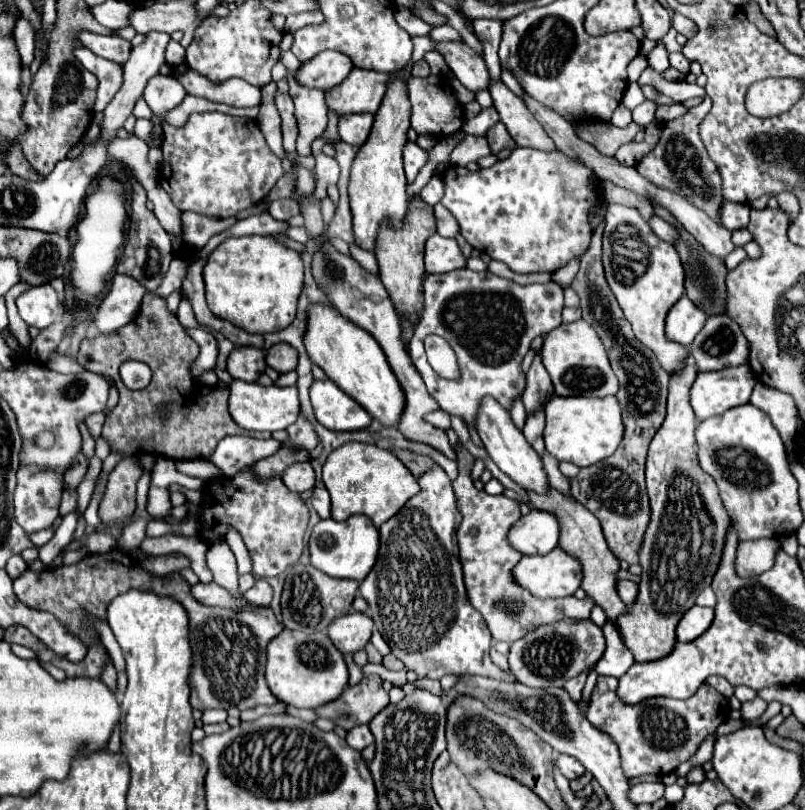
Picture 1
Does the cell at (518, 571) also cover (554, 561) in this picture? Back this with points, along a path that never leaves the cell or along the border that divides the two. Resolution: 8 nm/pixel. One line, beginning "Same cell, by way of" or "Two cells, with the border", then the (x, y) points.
Same cell, by way of (531, 576)

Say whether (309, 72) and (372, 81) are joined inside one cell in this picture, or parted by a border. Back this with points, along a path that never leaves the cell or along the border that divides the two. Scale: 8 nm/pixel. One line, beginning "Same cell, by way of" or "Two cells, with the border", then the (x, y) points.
Two cells, with the border (324, 91), (330, 90), (332, 87), (335, 87), (337, 86), (337, 84), (340, 84), (349, 75), (349, 72), (351, 72), (351, 70), (354, 67)

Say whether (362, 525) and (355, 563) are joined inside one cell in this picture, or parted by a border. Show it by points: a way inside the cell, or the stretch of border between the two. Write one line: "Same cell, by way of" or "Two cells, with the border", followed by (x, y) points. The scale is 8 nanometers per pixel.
Same cell, by way of (359, 544)

